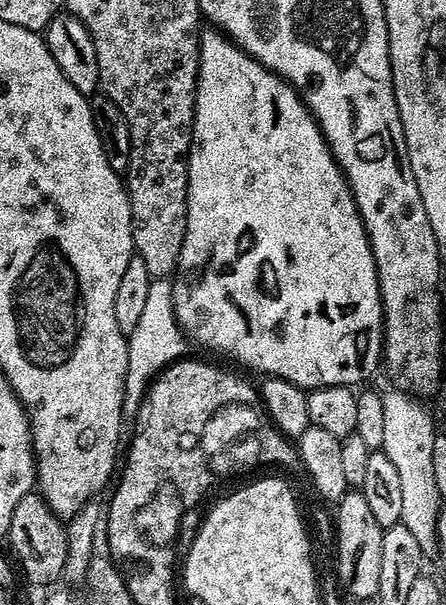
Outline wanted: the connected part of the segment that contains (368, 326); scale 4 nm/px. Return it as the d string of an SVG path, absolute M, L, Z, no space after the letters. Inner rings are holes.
M208 25L208 26L205 26L205 27L204 27L204 28L203 28L203 30L201 30L201 33L200 33L200 68L199 68L199 69L198 69L198 77L197 77L197 78L196 78L196 100L195 100L195 101L194 101L194 117L193 117L193 118L192 118L192 144L191 144L191 145L189 145L189 147L188 147L188 196L187 196L187 197L186 197L186 237L185 237L185 238L184 238L184 240L183 240L183 241L182 241L182 253L181 253L181 254L180 254L180 256L179 256L179 257L178 257L178 261L177 261L177 262L176 262L176 270L175 270L175 272L174 272L174 278L173 278L173 279L172 279L172 280L171 280L171 282L172 282L172 281L173 281L173 283L170 283L170 310L171 310L171 312L172 312L172 314L173 314L173 315L175 315L175 317L176 317L176 322L177 322L177 323L179 323L179 324L180 324L180 330L181 330L181 331L183 331L183 332L184 332L184 334L185 334L185 336L187 336L187 338L188 338L188 339L189 339L189 340L191 340L191 342L192 342L192 339L193 339L193 341L194 341L194 342L196 342L196 343L197 343L197 345L198 345L198 346L200 346L200 347L205 347L205 349L206 349L206 350L208 350L208 351L217 351L217 353L218 353L218 354L220 354L220 355L229 355L229 357L230 357L230 358L232 358L232 359L233 359L233 361L234 361L234 362L236 362L236 363L241 363L241 365L242 365L242 366L244 366L244 367L249 367L249 369L250 369L250 370L252 370L252 371L261 371L261 373L262 373L262 374L261 374L261 376L264 376L264 377L275 377L275 378L277 378L277 379L285 379L285 380L286 380L286 381L290 381L290 382L291 382L291 383L293 383L293 384L294 384L294 385L298 385L298 386L299 386L299 387L303 387L303 388L305 388L305 389L313 389L313 388L319 388L319 387L328 387L328 386L340 386L340 387L349 387L349 388L351 388L351 389L352 389L352 388L355 388L355 387L356 387L356 386L357 386L357 385L360 385L360 384L356 384L356 385L355 385L355 383L360 383L360 382L362 382L362 381L363 381L363 379L368 379L368 378L370 378L370 377L371 377L371 375L372 375L372 374L374 374L374 373L375 373L375 371L376 371L376 366L377 366L377 367L378 367L378 368L379 368L379 367L380 367L380 366L381 366L381 363L382 363L382 348L383 348L383 345L384 345L384 302L383 302L383 301L382 301L382 297L381 297L381 296L380 296L380 286L379 286L379 285L378 285L378 273L377 273L377 272L376 272L376 262L375 262L375 261L374 261L374 257L373 257L373 256L372 256L372 246L371 246L371 245L370 245L370 241L369 241L369 240L368 240L368 234L367 234L367 233L366 233L366 229L365 229L365 228L364 228L364 222L363 222L363 221L362 221L362 217L361 217L361 216L360 216L360 214L359 214L359 213L358 213L358 209L357 209L357 208L356 208L356 202L355 202L355 201L354 201L354 197L353 197L353 196L352 196L352 191L351 191L351 189L350 189L350 188L349 188L349 187L348 187L348 183L347 183L347 181L345 181L345 179L344 179L344 174L342 174L342 172L341 172L341 171L340 171L340 167L339 167L339 166L338 166L338 164L337 164L337 163L336 163L336 159L335 159L335 158L334 158L334 157L333 157L333 155L332 155L332 151L331 151L331 150L330 150L330 148L328 148L328 143L327 143L327 141L325 141L325 140L324 140L324 134L323 134L323 133L322 133L322 132L321 132L321 131L320 131L320 126L318 126L318 125L317 125L317 123L316 123L316 119L315 119L315 117L314 117L314 116L313 116L313 115L312 115L312 112L311 112L311 111L309 111L309 109L308 109L308 106L307 106L307 105L306 105L306 104L305 104L305 103L304 103L304 100L303 100L303 99L301 99L301 98L300 98L300 93L299 93L299 91L296 91L296 90L295 90L295 89L293 89L293 87L292 87L292 86L291 86L291 85L290 85L290 84L288 84L288 82L287 82L287 81L286 81L286 80L285 80L285 79L284 79L284 78L282 78L282 76L281 76L281 75L276 75L276 74L274 74L274 73L273 73L273 72L272 72L272 71L271 71L271 70L270 70L270 69L269 69L269 68L268 68L268 67L264 67L264 66L263 66L263 65L261 65L261 64L260 64L260 62L258 62L258 60L256 60L256 59L255 59L255 57L254 57L254 56L253 56L253 55L247 55L247 54L246 54L246 53L245 53L245 52L244 52L244 50L243 50L243 49L241 49L241 47L239 47L239 46L238 46L238 45L237 45L237 43L233 43L233 42L232 42L232 40L231 40L231 39L229 39L229 38L228 38L228 36L227 36L227 35L225 35L225 34L224 34L224 32L223 32L223 31L221 31L221 30L219 30L219 29L217 29L217 28L216 28L216 27L215 27L215 26L212 26L212 25Z

